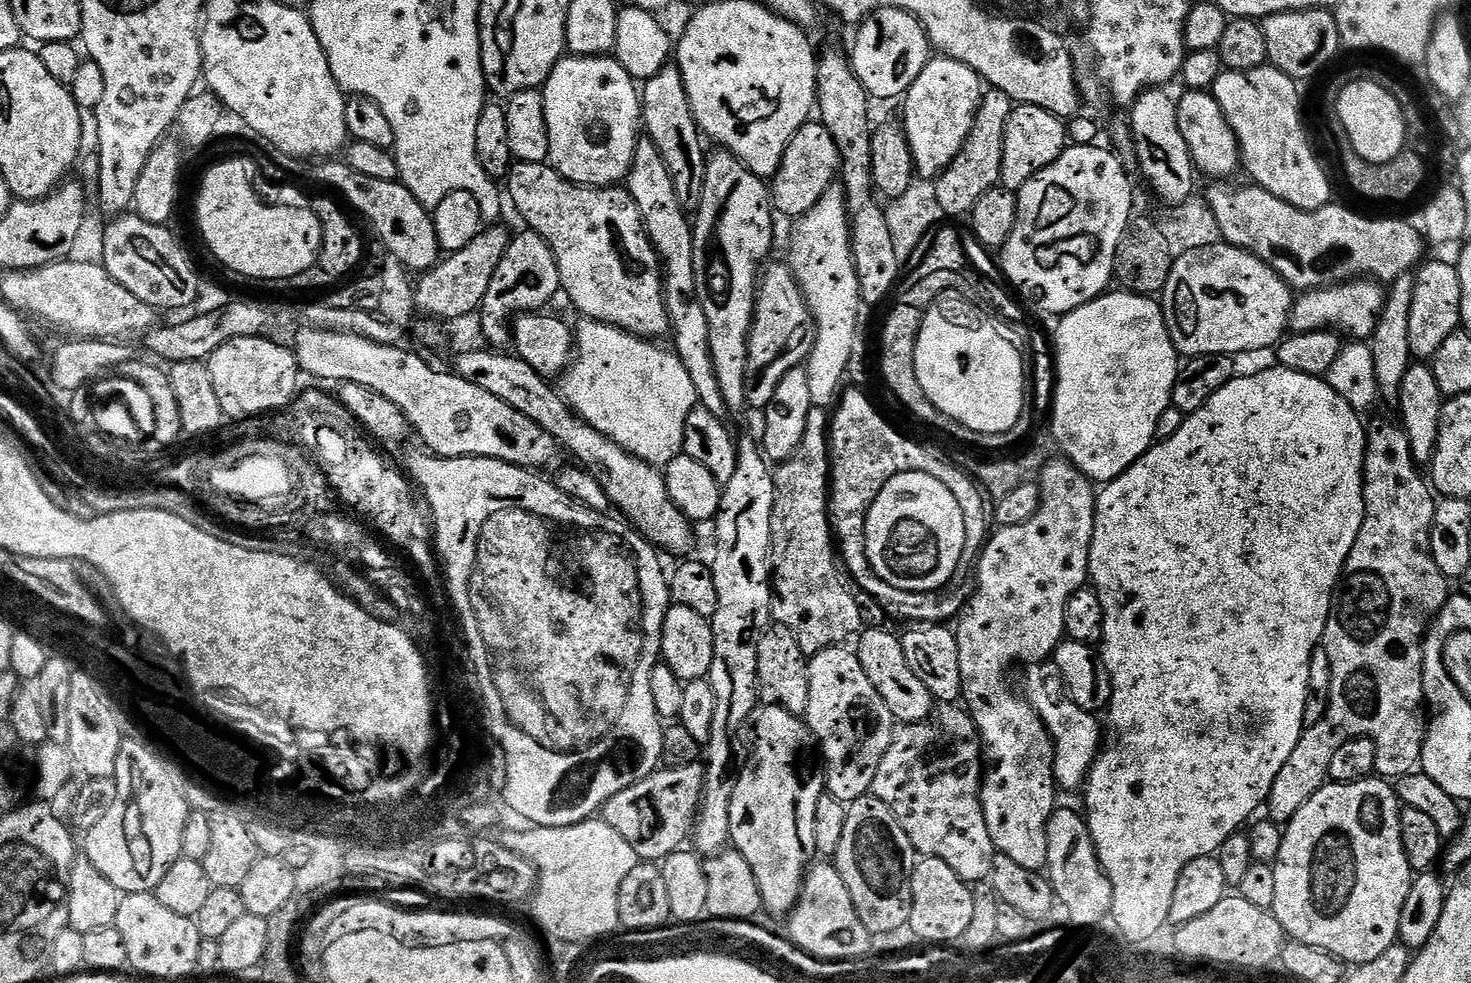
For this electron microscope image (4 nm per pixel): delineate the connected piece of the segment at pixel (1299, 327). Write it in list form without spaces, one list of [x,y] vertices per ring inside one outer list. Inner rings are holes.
[[[1357,278],[1342,284],[1331,284],[1329,288],[1304,290],[1295,297],[1292,305],[1290,328],[1293,333],[1331,330],[1341,337],[1364,342],[1374,334],[1385,303],[1385,289],[1371,278]]]

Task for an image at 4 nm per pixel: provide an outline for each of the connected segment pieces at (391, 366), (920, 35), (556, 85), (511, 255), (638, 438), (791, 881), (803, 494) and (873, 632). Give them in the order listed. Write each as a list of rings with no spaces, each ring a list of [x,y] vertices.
[[[325,328],[299,329],[296,336],[294,351],[296,363],[305,373],[317,376],[320,380],[336,380],[346,384],[361,384],[378,394],[382,398],[390,398],[402,414],[408,416],[408,423],[418,435],[424,439],[424,444],[429,448],[429,453],[437,457],[449,460],[450,458],[462,458],[463,456],[481,456],[491,460],[501,460],[507,464],[516,464],[520,468],[544,470],[547,464],[556,460],[556,448],[558,441],[546,431],[540,424],[530,422],[526,414],[518,414],[502,398],[494,398],[494,394],[486,394],[482,386],[474,386],[474,382],[466,382],[466,378],[456,375],[455,371],[439,372],[431,368],[416,352],[407,352],[404,346],[394,344],[379,344],[370,338],[362,338],[358,334],[349,332],[335,332]]]
[[[887,8],[866,17],[855,32],[856,41],[850,47],[852,69],[858,74],[862,86],[866,86],[869,97],[876,102],[899,101],[910,86],[914,86],[914,78],[918,78],[928,65],[930,45],[924,27],[908,12]]]
[[[565,55],[554,66],[543,89],[546,126],[550,134],[547,163],[562,178],[585,188],[610,188],[627,181],[634,152],[642,138],[642,92],[637,81],[611,55]]]
[[[523,231],[509,239],[506,254],[502,262],[498,262],[498,270],[494,270],[494,282],[490,282],[490,290],[486,290],[484,303],[478,309],[484,327],[483,339],[493,340],[496,346],[503,345],[500,343],[509,339],[510,321],[513,318],[525,312],[547,309],[556,292],[558,296],[561,291],[558,262],[552,247],[538,233]]]
[[[587,318],[579,321],[574,332],[574,355],[563,373],[564,388],[562,395],[576,415],[581,416],[594,430],[606,434],[622,450],[642,458],[642,462],[666,466],[673,458],[684,451],[686,418],[690,410],[698,407],[694,394],[694,382],[690,382],[690,373],[676,356],[671,347],[663,348],[663,343],[635,336],[612,324],[603,324]]]
[[[765,703],[759,709],[759,712],[755,717],[755,720],[757,719],[756,749],[750,752],[750,759],[745,763],[744,771],[741,772],[738,782],[734,786],[734,798],[730,798],[730,834],[732,835],[730,844],[735,851],[742,854],[742,858],[746,858],[746,862],[750,862],[750,870],[754,870],[754,878],[758,882],[760,903],[763,911],[765,913],[769,912],[772,916],[781,916],[781,918],[784,918],[791,913],[792,909],[800,901],[800,892],[804,888],[804,877],[816,856],[816,847],[814,846],[814,810],[818,810],[818,798],[825,795],[826,784],[822,779],[821,773],[818,771],[818,760],[814,755],[812,732],[808,729],[807,723],[799,715],[791,713],[790,710],[784,709],[781,705]]]
[[[812,407],[808,415],[806,434],[802,438],[802,446],[798,446],[796,453],[775,469],[774,475],[776,478],[776,501],[774,502],[774,514],[772,515],[772,554],[770,557],[770,583],[774,593],[772,618],[775,623],[788,627],[793,632],[798,646],[801,647],[808,658],[811,658],[828,647],[843,645],[847,636],[853,635],[852,637],[855,637],[862,628],[862,625],[860,626],[860,604],[856,601],[855,596],[857,593],[851,587],[848,589],[844,585],[844,580],[840,577],[840,574],[842,575],[841,569],[836,569],[836,564],[838,566],[838,552],[834,547],[834,527],[833,521],[830,519],[830,416],[825,409]]]
[[[866,628],[859,635],[857,642],[856,653],[866,671],[866,678],[874,682],[874,690],[882,694],[882,702],[890,706],[893,717],[900,724],[921,724],[929,719],[934,711],[932,695],[930,690],[926,690],[926,686],[922,686],[918,674],[914,674],[914,670],[910,669],[899,637],[880,628]]]

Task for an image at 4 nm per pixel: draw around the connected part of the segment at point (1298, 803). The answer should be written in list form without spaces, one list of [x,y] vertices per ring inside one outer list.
[[[1376,420],[1373,424],[1367,425],[1368,434],[1368,450],[1364,454],[1364,521],[1362,522],[1362,530],[1358,530],[1358,538],[1354,542],[1354,550],[1350,550],[1350,554],[1344,563],[1344,569],[1340,571],[1340,580],[1336,584],[1336,591],[1332,593],[1332,609],[1328,615],[1328,621],[1324,627],[1324,638],[1322,647],[1326,650],[1326,654],[1330,658],[1330,670],[1332,671],[1332,685],[1330,686],[1330,702],[1326,714],[1322,718],[1322,722],[1318,722],[1318,726],[1313,728],[1305,728],[1303,736],[1300,737],[1298,746],[1294,746],[1294,754],[1290,754],[1290,758],[1286,762],[1286,766],[1282,766],[1282,774],[1278,774],[1278,778],[1274,778],[1274,786],[1270,790],[1266,801],[1266,812],[1271,821],[1279,826],[1286,826],[1294,818],[1294,814],[1298,814],[1298,810],[1302,810],[1302,806],[1306,802],[1310,802],[1310,798],[1319,788],[1324,787],[1328,780],[1328,771],[1330,770],[1330,761],[1334,758],[1336,751],[1341,746],[1346,746],[1346,742],[1350,742],[1359,736],[1368,736],[1376,742],[1376,772],[1384,778],[1399,778],[1408,776],[1410,773],[1417,771],[1420,764],[1420,751],[1424,748],[1424,737],[1426,735],[1426,724],[1416,712],[1408,712],[1403,716],[1402,713],[1396,712],[1396,708],[1388,699],[1391,696],[1412,696],[1423,693],[1424,690],[1424,642],[1428,635],[1428,629],[1432,627],[1433,620],[1439,616],[1444,608],[1444,603],[1450,599],[1450,581],[1448,577],[1442,574],[1442,570],[1438,570],[1438,562],[1434,562],[1432,551],[1430,550],[1430,538],[1432,537],[1432,523],[1434,522],[1434,514],[1436,513],[1437,497],[1434,495],[1433,489],[1430,487],[1429,481],[1422,473],[1421,465],[1416,463],[1414,454],[1410,448],[1410,438],[1403,423],[1392,420]]]

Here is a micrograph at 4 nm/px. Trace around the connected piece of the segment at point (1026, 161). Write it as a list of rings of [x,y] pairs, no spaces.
[[[1016,104],[1010,114],[1010,122],[1006,122],[1006,138],[1002,146],[1002,174],[1000,184],[1012,192],[1019,192],[1034,174],[1046,170],[1064,153],[1070,137],[1063,119],[1038,106]]]

